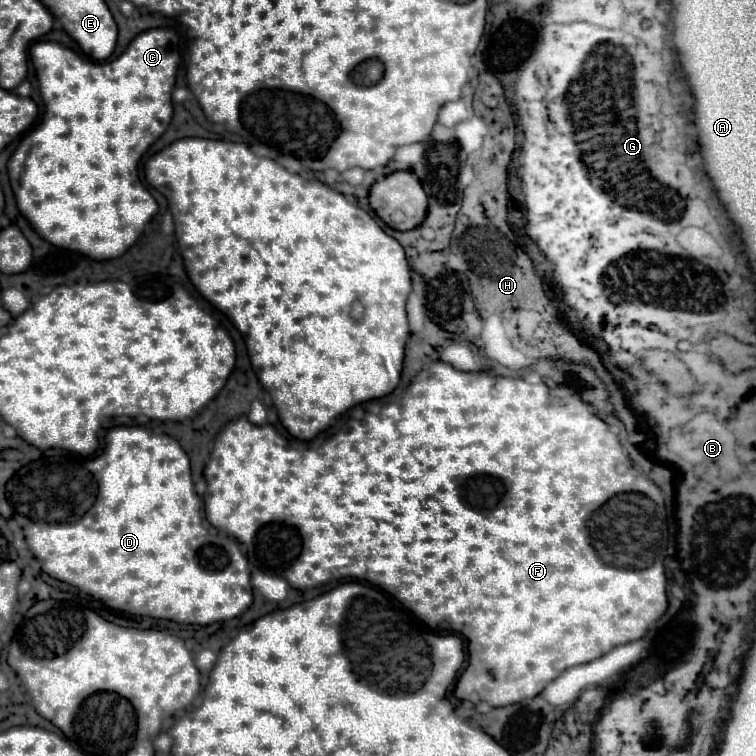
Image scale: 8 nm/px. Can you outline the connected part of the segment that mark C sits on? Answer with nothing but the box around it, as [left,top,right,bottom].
[7,28,179,260]

